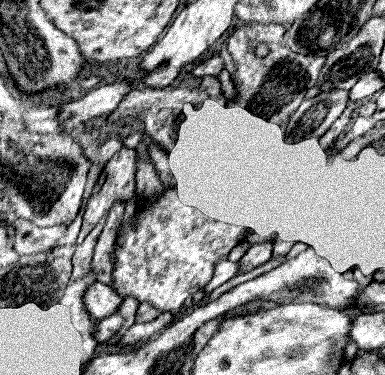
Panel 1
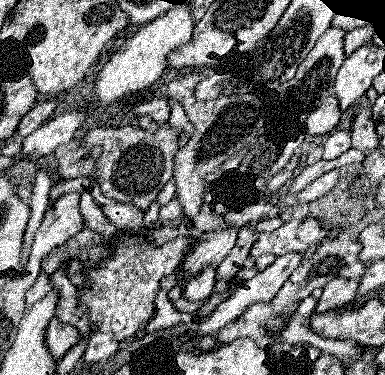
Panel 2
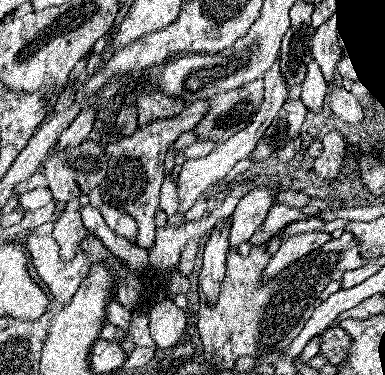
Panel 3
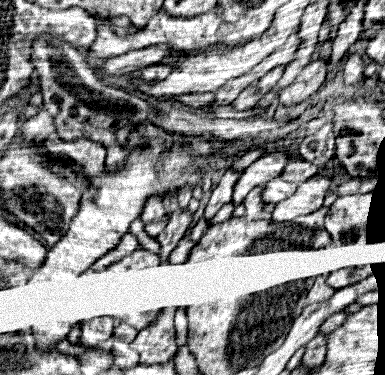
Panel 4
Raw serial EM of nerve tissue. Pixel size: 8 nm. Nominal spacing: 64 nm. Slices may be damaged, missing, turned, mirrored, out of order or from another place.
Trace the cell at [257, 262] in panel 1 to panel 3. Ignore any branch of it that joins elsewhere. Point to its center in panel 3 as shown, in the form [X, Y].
[214, 267]

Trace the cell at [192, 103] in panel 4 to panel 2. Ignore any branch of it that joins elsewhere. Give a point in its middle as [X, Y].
[159, 109]

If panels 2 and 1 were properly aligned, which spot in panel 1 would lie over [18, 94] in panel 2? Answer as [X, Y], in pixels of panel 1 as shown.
[69, 59]

